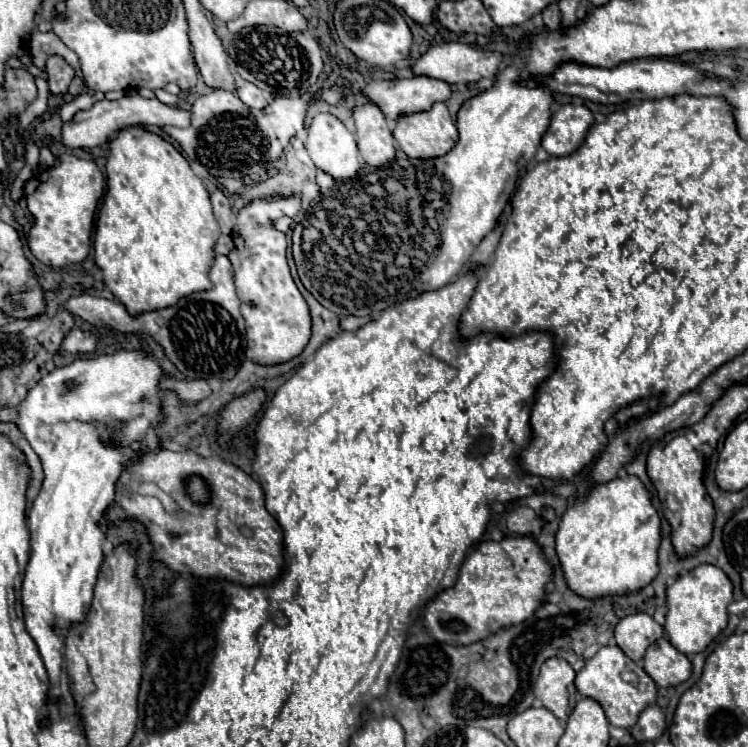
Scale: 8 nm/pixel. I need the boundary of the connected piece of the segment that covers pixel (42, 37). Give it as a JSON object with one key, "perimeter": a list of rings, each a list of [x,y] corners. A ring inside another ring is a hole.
{"perimeter":[[[34,31],[34,33],[32,33],[32,39],[30,39],[30,57],[32,57],[34,65],[40,67],[40,69],[44,69],[46,59],[48,59],[50,55],[60,55],[60,57],[64,57],[64,59],[80,73],[80,69],[78,69],[78,57],[74,55],[72,49],[68,49],[68,47],[58,39],[58,35],[54,35],[52,31],[50,31],[50,33]]]}

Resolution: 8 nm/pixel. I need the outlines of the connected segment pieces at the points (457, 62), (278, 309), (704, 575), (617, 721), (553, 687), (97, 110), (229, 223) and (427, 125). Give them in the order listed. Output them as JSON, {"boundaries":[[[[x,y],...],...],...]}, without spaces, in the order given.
{"boundaries":[[[[440,43],[440,45],[432,45],[422,57],[418,57],[418,61],[412,65],[412,69],[416,75],[442,79],[446,83],[476,83],[484,77],[494,81],[500,65],[502,65],[502,55],[496,51],[474,49],[464,43]]],[[[274,195],[274,197],[262,197],[262,199],[252,199],[248,205],[244,205],[236,213],[236,225],[238,225],[238,235],[244,241],[244,247],[240,253],[236,253],[234,261],[234,281],[236,281],[236,291],[242,301],[242,317],[246,321],[246,333],[248,333],[248,359],[258,363],[258,365],[280,365],[286,363],[294,357],[298,357],[304,347],[310,341],[312,335],[312,319],[310,319],[310,309],[302,293],[298,291],[290,269],[286,261],[286,235],[274,229],[274,221],[290,215],[294,217],[294,211],[300,211],[300,195]]],[[[698,565],[684,577],[676,579],[666,591],[668,615],[666,633],[670,643],[684,655],[702,653],[712,639],[728,625],[728,605],[732,603],[732,583],[716,565]]],[[[600,647],[598,653],[586,661],[584,669],[576,673],[576,689],[598,701],[602,705],[602,709],[606,711],[606,717],[612,725],[616,727],[632,727],[638,721],[638,715],[656,701],[658,695],[658,687],[656,683],[650,679],[650,675],[632,659],[628,659],[624,655],[624,651],[620,647]]],[[[552,657],[552,659],[546,659],[540,669],[534,695],[560,721],[566,721],[570,715],[568,687],[572,683],[574,683],[574,669],[570,667],[570,663],[566,659]]],[[[122,97],[118,101],[96,101],[90,109],[78,111],[68,123],[62,125],[60,143],[66,149],[92,149],[98,145],[104,145],[112,135],[116,135],[120,129],[134,127],[134,125],[174,125],[174,127],[186,127],[190,123],[190,113],[182,111],[178,107],[170,107],[154,99],[142,99],[142,97]]],[[[216,189],[216,193],[212,193],[210,201],[212,201],[214,215],[218,219],[218,225],[222,227],[222,233],[224,235],[230,235],[232,229],[234,229],[234,217],[232,217],[232,209],[230,209],[228,197],[220,189]]],[[[434,103],[430,111],[398,119],[394,139],[408,159],[434,159],[456,145],[458,131],[446,105]]]]}

